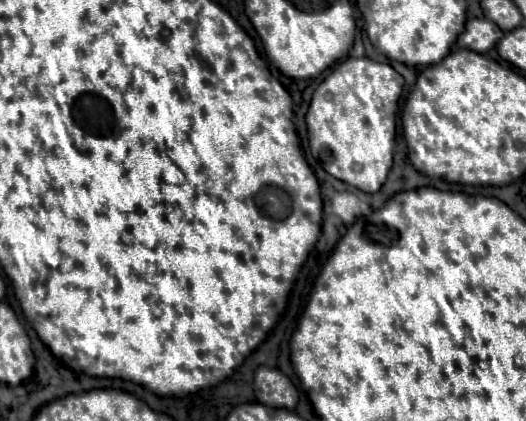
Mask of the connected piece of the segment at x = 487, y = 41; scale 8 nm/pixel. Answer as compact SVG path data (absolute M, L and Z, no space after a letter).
M468 19L466 31L464 35L460 35L458 45L474 53L486 53L502 37L504 37L504 31L500 31L494 23L488 23L486 19Z

